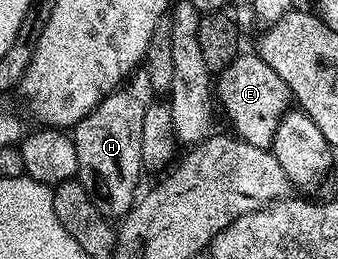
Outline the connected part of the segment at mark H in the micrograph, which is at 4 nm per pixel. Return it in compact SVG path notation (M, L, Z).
M138 68L72 127L71 137L79 156L77 178L98 209L110 219L124 218L138 197L137 185L141 182L143 171L143 116L154 101L150 77L145 69Z

